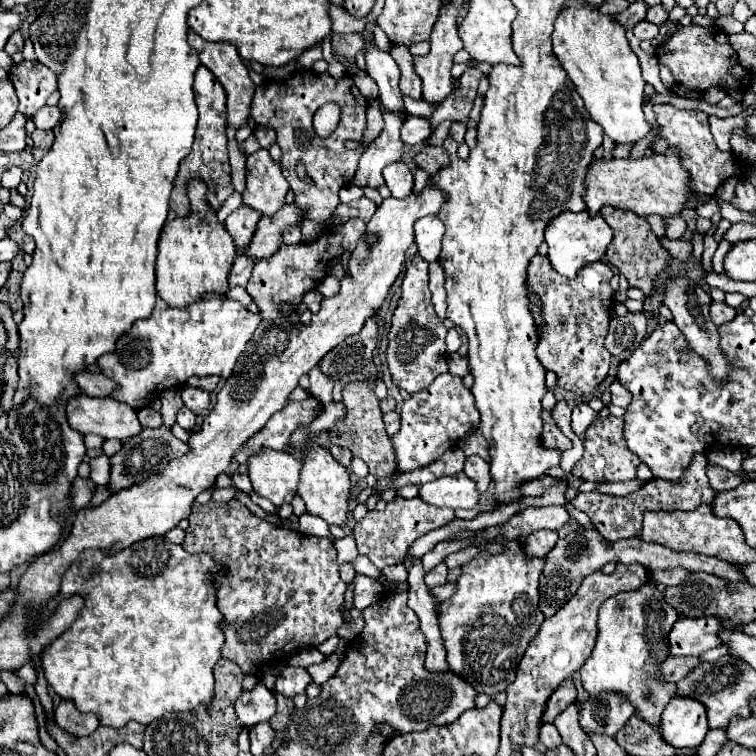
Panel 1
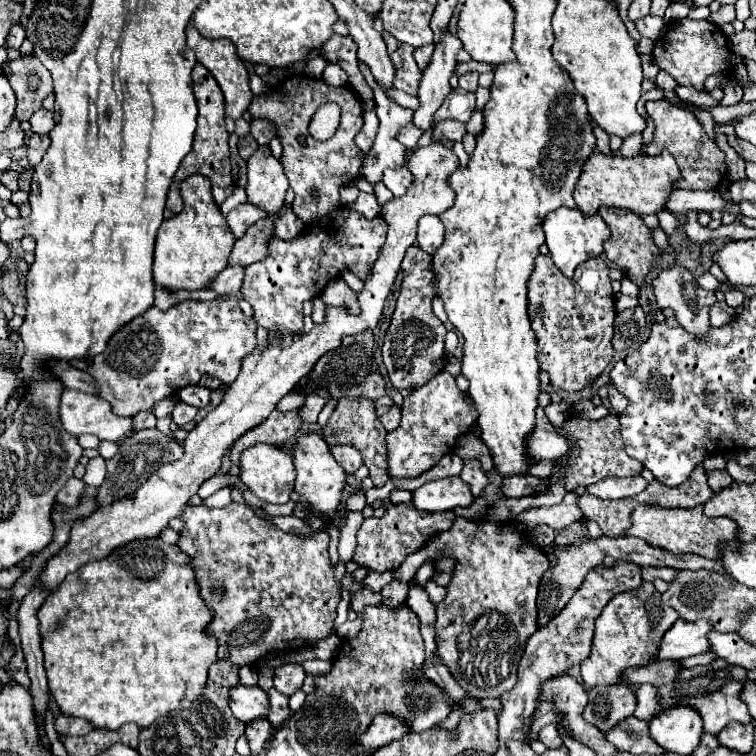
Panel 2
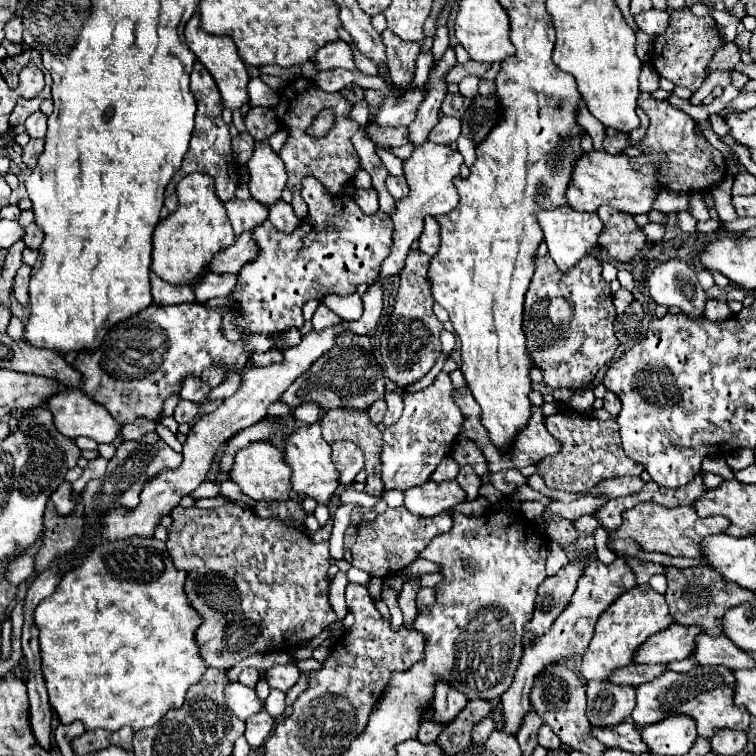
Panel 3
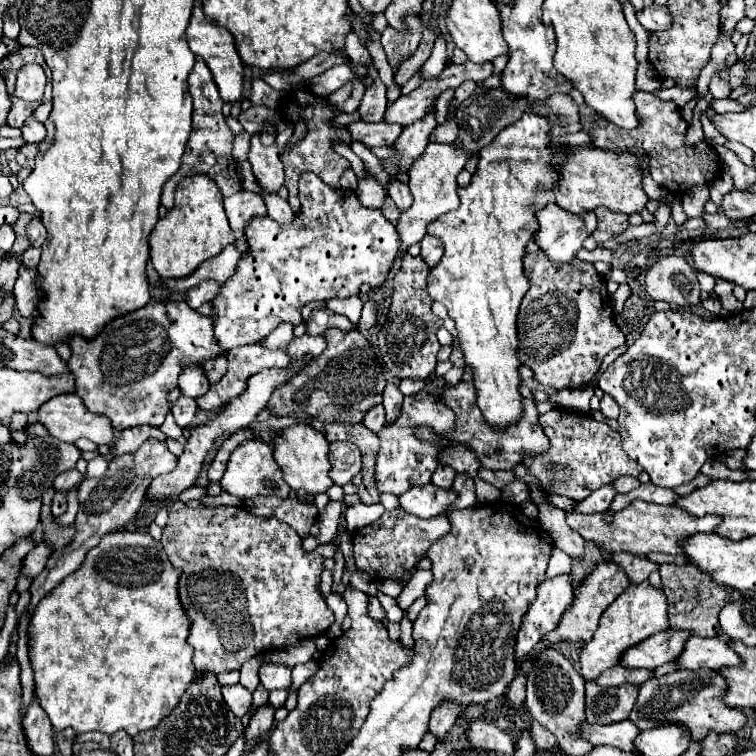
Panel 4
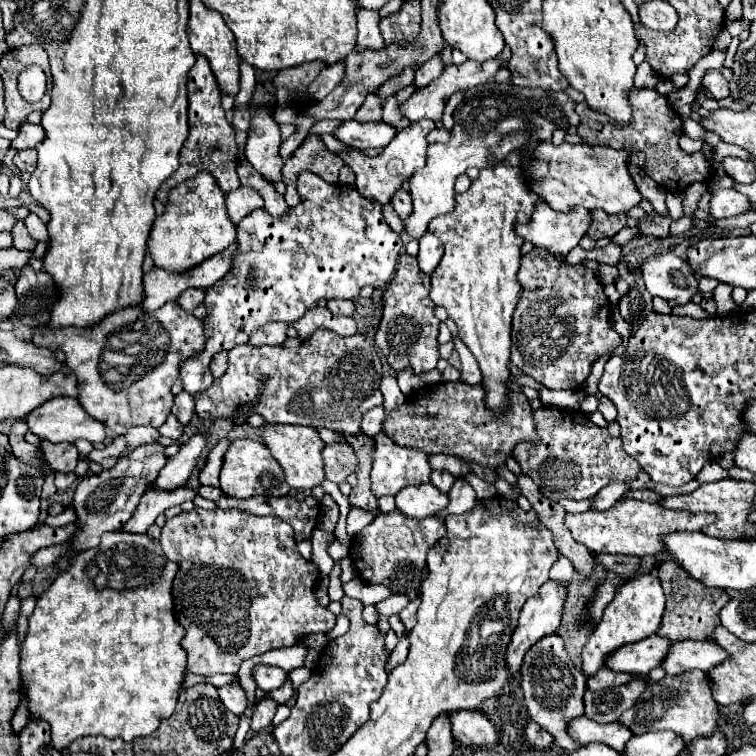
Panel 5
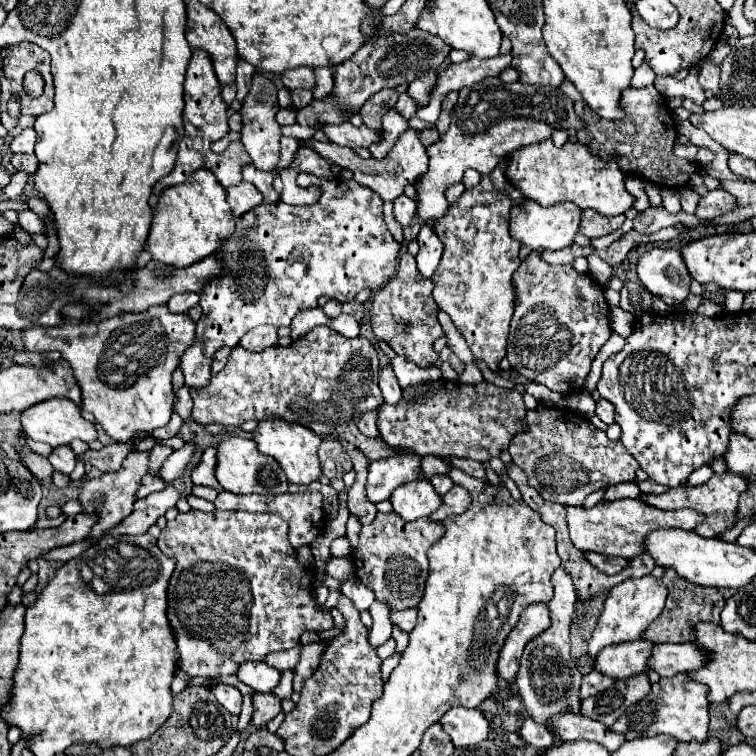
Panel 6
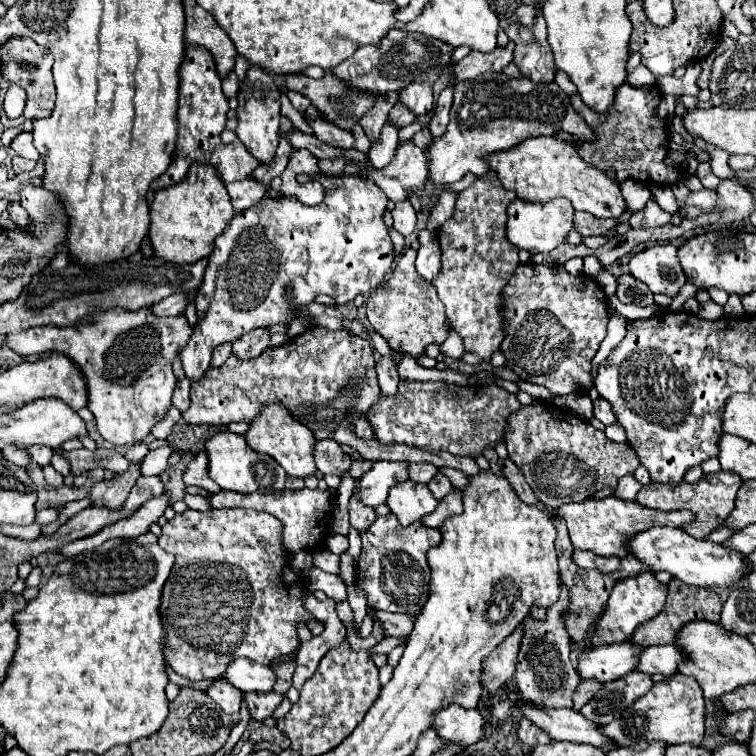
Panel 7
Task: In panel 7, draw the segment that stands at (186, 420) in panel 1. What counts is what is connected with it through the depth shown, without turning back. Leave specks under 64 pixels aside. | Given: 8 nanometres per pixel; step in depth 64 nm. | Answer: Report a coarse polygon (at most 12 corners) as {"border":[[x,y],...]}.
{"border":[[190,380],[176,384],[172,404],[186,412],[190,408]]}

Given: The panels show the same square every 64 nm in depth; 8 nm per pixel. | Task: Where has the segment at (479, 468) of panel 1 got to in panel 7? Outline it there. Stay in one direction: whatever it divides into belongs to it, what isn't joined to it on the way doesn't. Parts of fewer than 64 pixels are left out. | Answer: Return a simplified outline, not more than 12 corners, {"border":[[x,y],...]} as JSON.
{"border":[[454,488],[432,514],[422,518],[438,528],[448,516],[462,512],[462,492]]}

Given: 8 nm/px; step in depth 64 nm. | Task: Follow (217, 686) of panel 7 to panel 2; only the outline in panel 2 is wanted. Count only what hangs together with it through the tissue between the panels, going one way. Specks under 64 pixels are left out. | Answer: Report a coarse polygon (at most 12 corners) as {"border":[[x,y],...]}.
{"border":[[260,686],[230,690],[230,708],[244,724],[268,716],[270,698]]}

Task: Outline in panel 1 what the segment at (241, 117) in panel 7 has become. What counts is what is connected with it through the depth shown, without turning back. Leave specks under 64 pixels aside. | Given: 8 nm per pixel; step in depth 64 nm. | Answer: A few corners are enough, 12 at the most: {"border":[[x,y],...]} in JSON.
{"border":[[268,150],[248,156],[242,202],[276,214],[290,190]]}

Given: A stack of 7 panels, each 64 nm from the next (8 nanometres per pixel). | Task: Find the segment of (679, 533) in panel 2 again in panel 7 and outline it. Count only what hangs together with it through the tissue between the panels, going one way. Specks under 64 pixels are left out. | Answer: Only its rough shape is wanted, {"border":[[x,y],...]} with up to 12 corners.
{"border":[[588,498],[564,504],[576,550],[628,556],[626,540],[652,528],[682,528],[688,510]]}

